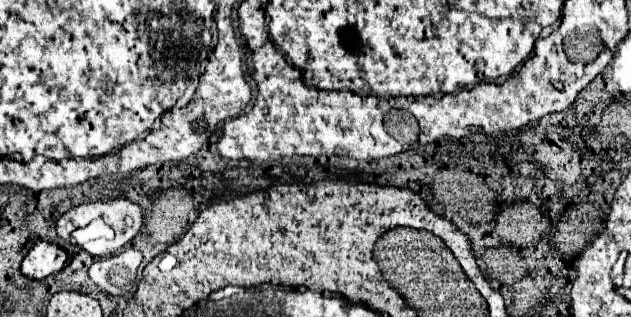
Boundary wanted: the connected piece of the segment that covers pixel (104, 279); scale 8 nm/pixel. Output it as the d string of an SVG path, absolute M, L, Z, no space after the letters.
M124 249L90 265L90 279L110 295L126 295L136 285L136 269L142 261L138 249Z

